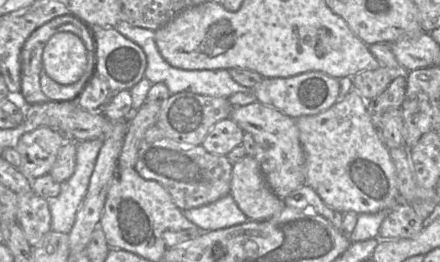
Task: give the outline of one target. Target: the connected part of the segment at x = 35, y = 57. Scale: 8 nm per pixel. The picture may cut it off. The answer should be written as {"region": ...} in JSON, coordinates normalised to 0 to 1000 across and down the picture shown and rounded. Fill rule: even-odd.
{"region":[[[132,61],[70,126],[57,156],[48,202],[48,344],[57,385],[73,401],[111,385],[91,324],[95,210],[111,149],[127,126],[159,122],[175,134],[195,179],[209,240],[209,153],[198,111],[159,61]]]}

